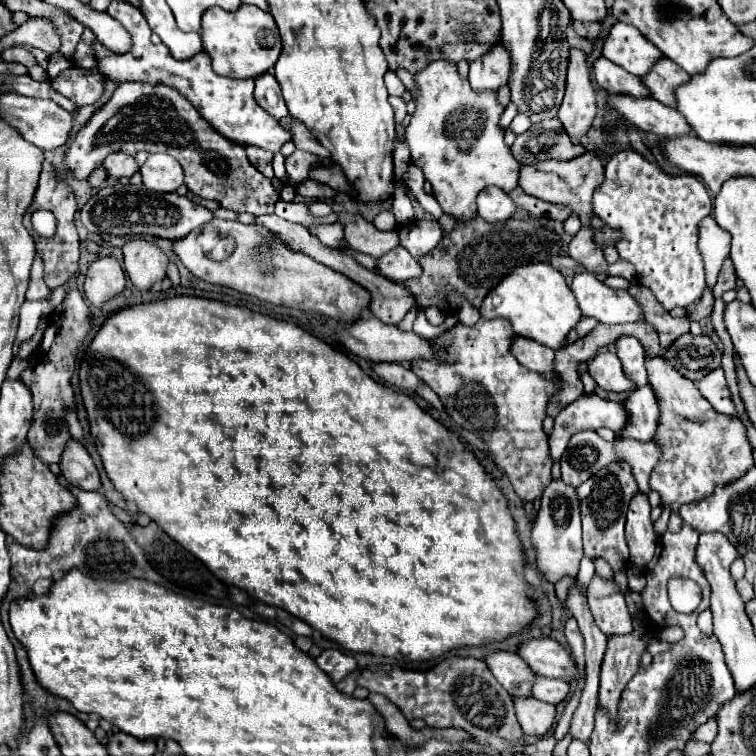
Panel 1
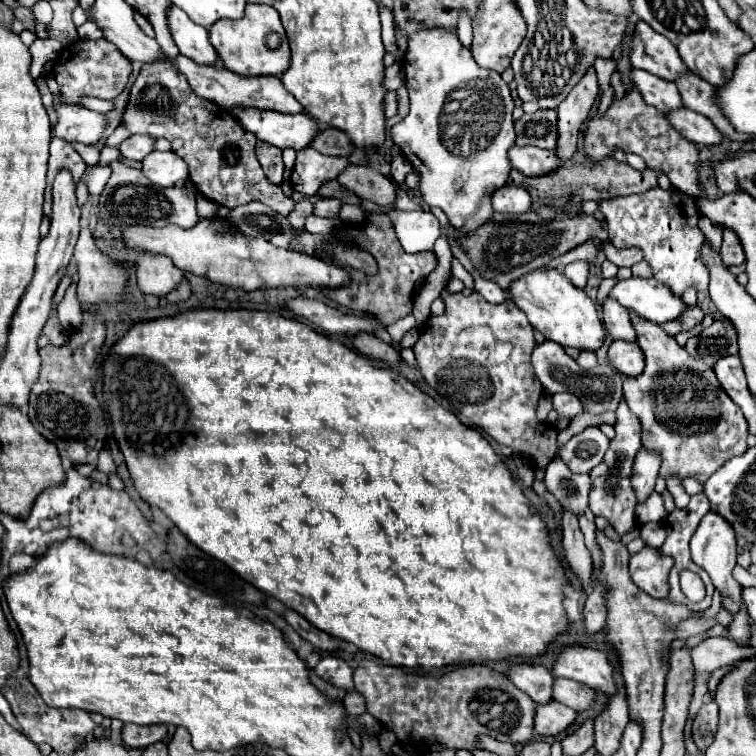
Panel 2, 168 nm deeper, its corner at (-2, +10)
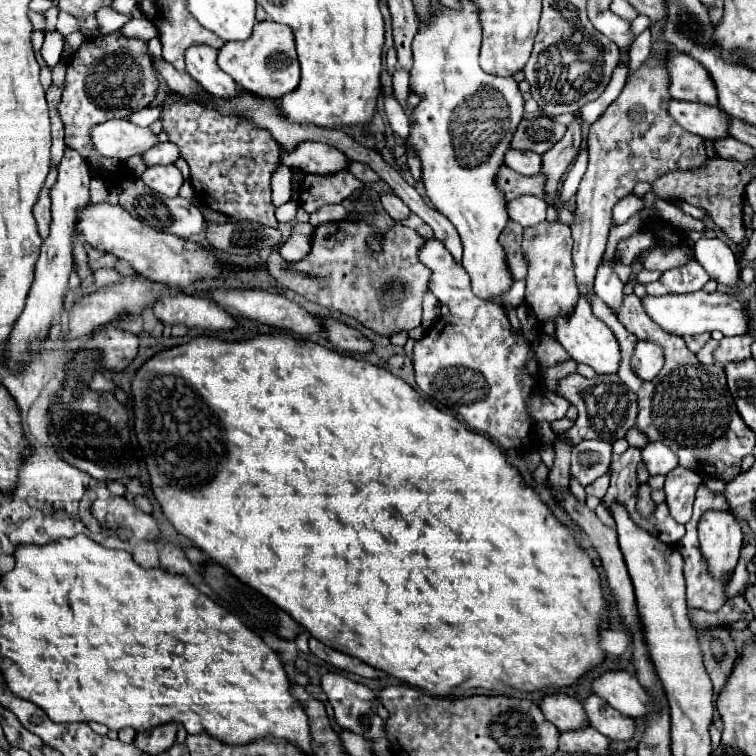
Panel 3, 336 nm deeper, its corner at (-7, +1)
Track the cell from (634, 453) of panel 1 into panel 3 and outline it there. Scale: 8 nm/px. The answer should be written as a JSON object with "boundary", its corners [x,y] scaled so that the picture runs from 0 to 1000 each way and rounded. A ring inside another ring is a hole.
{"boundary":[[[770,582],[757,593],[757,619],[754,627],[770,640],[778,643],[780,638],[791,635],[810,611],[810,587],[796,582]]]}

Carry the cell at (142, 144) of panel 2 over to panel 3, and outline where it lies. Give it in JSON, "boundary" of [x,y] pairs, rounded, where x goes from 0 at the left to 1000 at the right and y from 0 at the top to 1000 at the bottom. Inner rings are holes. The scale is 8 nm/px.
{"boundary":[[[209,188],[209,193],[201,193],[198,198],[193,198],[193,204],[188,204],[193,220],[201,217],[230,217],[233,209],[238,209],[235,193],[230,193],[228,188]]]}

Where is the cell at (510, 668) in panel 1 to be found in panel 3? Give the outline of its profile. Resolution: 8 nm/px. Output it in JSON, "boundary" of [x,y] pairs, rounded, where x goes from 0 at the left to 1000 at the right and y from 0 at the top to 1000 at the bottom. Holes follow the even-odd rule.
{"boundary":[[[743,915],[722,918],[714,926],[714,939],[722,947],[722,952],[728,952],[741,968],[762,966],[778,958],[770,929]]]}

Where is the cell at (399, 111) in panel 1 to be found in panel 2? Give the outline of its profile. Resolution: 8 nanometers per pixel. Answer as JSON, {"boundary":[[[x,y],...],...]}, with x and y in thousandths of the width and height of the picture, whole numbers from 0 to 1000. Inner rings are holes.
{"boundary":[[[512,123],[507,131],[507,142],[509,142],[509,157],[517,157],[525,152],[525,126],[522,123]]]}

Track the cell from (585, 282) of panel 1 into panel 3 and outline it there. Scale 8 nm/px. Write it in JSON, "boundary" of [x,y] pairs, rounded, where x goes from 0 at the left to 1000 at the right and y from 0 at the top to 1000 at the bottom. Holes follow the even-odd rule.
{"boundary":[[[915,386],[915,389],[881,389],[881,392],[849,392],[849,405],[854,415],[876,431],[876,437],[897,444],[929,442],[952,437],[958,444],[974,444],[989,439],[987,407],[974,389],[960,386]]]}

